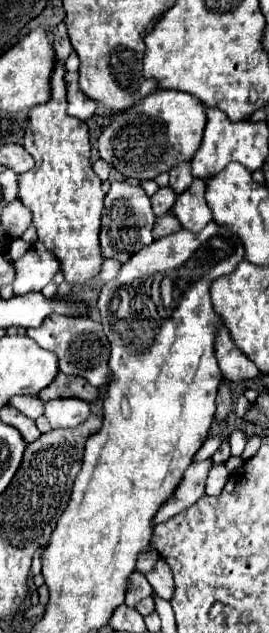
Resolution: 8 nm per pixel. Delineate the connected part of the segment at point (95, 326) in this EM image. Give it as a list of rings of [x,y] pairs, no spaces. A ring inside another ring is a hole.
[[[49,315],[41,327],[27,329],[27,337],[35,339],[43,349],[53,351],[59,357],[59,369],[65,375],[77,375],[87,379],[93,387],[103,387],[109,383],[111,369],[107,365],[109,361],[109,341],[103,333],[103,325],[99,321],[93,321],[91,317],[83,319],[71,319],[65,315]]]

